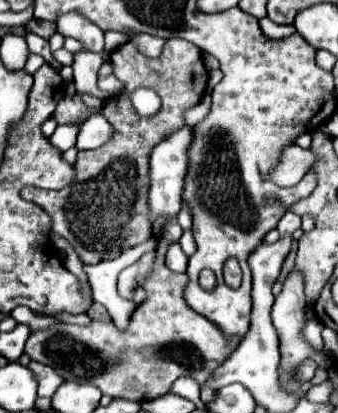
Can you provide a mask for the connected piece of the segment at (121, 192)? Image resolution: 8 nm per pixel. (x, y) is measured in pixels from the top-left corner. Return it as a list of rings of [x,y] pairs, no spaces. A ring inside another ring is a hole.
[[[179,38],[167,40],[159,58],[145,58],[137,52],[133,42],[127,42],[111,52],[109,62],[113,66],[113,74],[124,84],[123,92],[105,100],[105,104],[97,109],[88,108],[77,93],[68,95],[59,101],[53,118],[57,124],[81,124],[87,113],[98,112],[115,126],[115,136],[97,150],[83,150],[77,154],[71,186],[61,190],[39,190],[33,186],[23,188],[23,198],[45,208],[53,222],[51,230],[73,246],[83,264],[99,264],[105,258],[111,260],[123,250],[151,238],[153,232],[147,208],[151,146],[185,124],[183,112],[201,102],[209,78],[201,50]],[[137,88],[157,90],[161,98],[157,114],[140,116],[134,111],[129,95]]]

